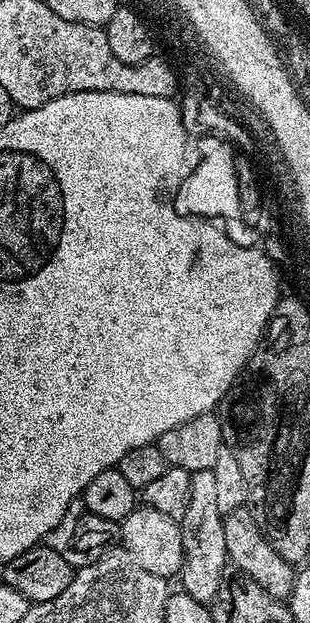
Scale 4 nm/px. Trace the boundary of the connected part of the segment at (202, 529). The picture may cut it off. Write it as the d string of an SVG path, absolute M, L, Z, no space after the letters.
M203 469L190 476L190 499L186 503L186 511L178 518L180 530L182 531L182 551L184 552L184 562L178 574L178 581L181 581L183 592L189 593L194 599L205 603L212 603L216 597L216 592L221 592L224 577L224 565L229 564L228 552L226 551L226 535L224 534L225 514L218 511L216 501L216 481L212 470Z

